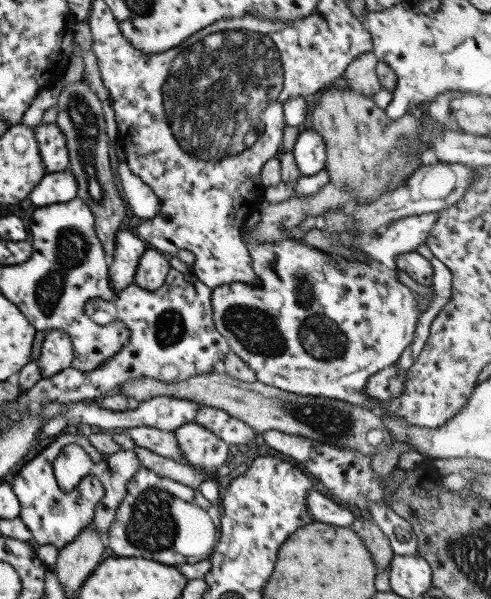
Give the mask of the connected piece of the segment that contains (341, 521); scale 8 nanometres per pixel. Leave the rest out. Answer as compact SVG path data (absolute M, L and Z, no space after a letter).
M307 491L305 504L307 514L311 514L315 522L345 527L355 519L355 512L351 508L325 497L318 491Z

